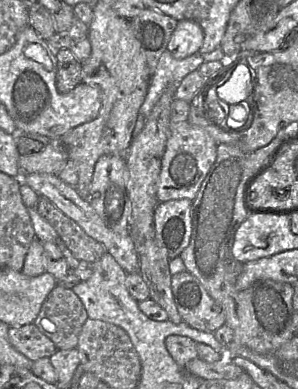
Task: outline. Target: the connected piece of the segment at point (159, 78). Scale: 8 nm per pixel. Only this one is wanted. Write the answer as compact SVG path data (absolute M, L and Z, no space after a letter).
M165 51L158 61L154 74L150 77L148 91L140 107L140 113L145 120L167 89L173 85L178 85L192 71L199 70L205 61L200 53L183 59L176 59L170 52Z

